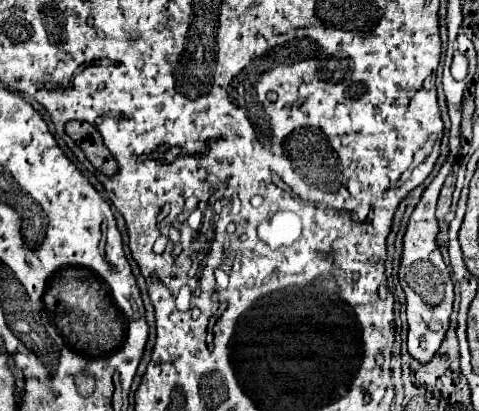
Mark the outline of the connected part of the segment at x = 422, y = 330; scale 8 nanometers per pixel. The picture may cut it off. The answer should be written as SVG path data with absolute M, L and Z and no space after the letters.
M444 168L438 172L438 176L430 182L430 186L422 192L420 202L416 204L408 226L404 234L404 248L400 258L400 270L398 280L406 296L406 316L408 316L408 352L420 360L428 362L436 352L438 346L444 340L444 334L448 330L450 314L452 314L452 302L454 302L454 286L450 280L450 272L442 260L442 254L436 246L436 234L438 234L438 222L434 216L438 192L444 184Z

